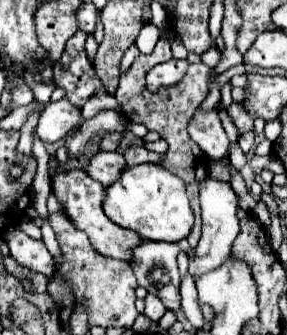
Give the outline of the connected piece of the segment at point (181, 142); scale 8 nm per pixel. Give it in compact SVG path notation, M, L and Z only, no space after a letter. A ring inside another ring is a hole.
M158 42L154 52L148 54L148 56L140 54L134 60L134 64L130 66L130 70L120 76L120 86L118 86L116 96L118 98L126 96L126 110L122 110L122 112L124 112L124 116L130 118L130 122L144 124L148 130L158 132L168 142L170 148L168 148L168 152L164 154L164 158L158 164L162 168L170 170L172 174L180 176L188 186L188 198L190 198L196 222L194 222L194 228L192 228L190 236L186 238L186 246L188 248L196 248L198 240L200 240L200 224L202 224L200 222L200 204L198 204L198 184L208 178L208 158L198 148L198 144L194 144L194 140L190 140L184 124L186 124L188 116L192 116L194 106L198 106L206 98L206 94L208 94L208 78L210 78L212 68L202 64L202 62L198 66L190 64L190 72L178 84L174 84L170 88L160 88L158 92L150 92L146 88L146 72L150 68L154 68L156 64L164 62L164 60L170 60L170 42Z

